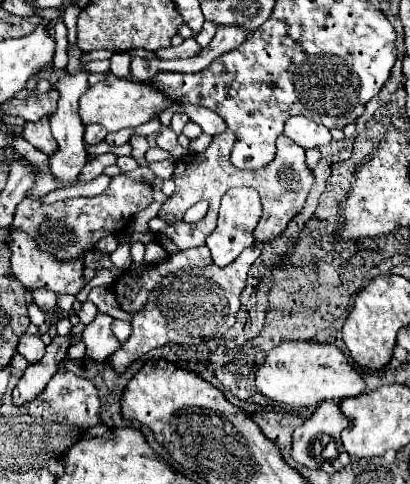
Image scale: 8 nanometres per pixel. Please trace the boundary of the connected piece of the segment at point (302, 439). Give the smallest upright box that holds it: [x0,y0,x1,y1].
[293,404,349,468]

